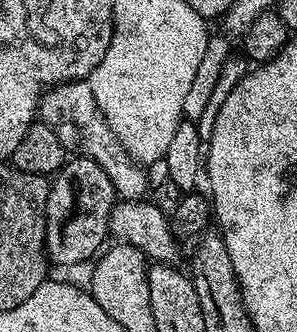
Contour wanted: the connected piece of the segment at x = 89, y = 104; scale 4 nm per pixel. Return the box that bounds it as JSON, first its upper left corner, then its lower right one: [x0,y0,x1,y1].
[37,80,149,201]

